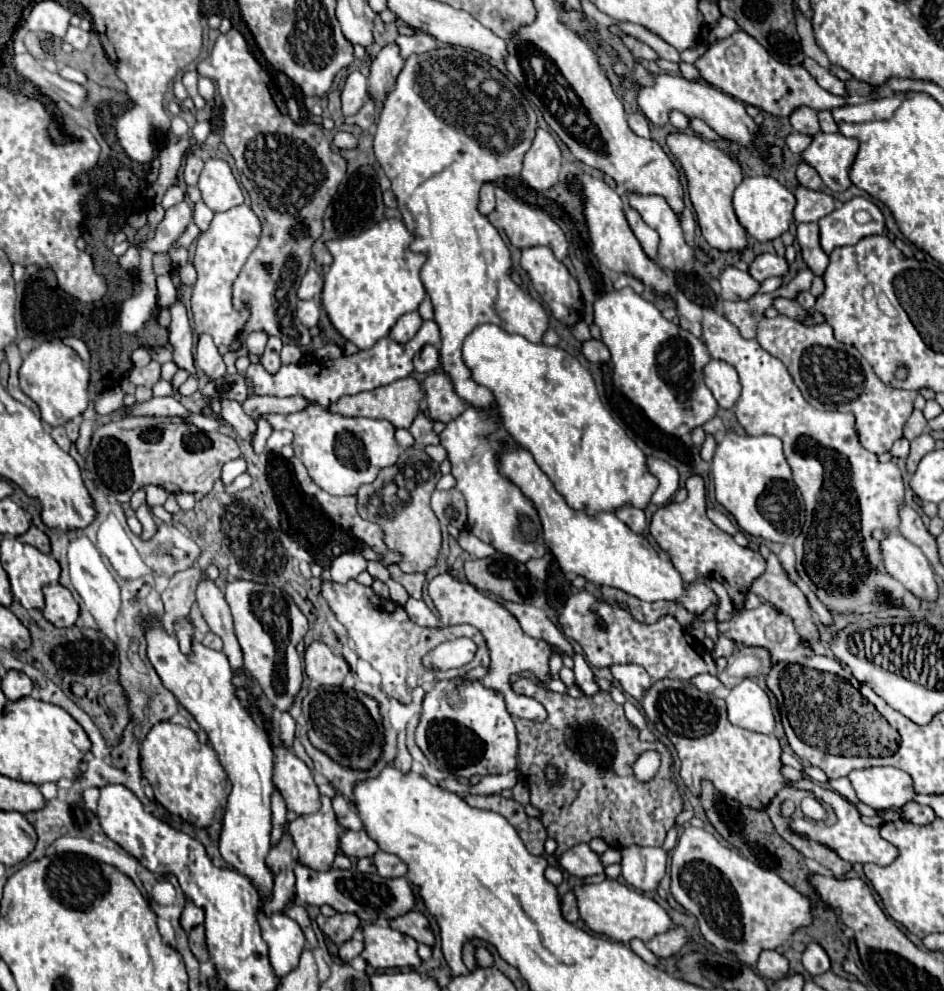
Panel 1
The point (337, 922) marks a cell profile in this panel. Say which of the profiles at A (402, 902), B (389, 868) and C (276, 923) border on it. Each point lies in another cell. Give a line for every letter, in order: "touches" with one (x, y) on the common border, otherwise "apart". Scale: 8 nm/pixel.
A: touches (351, 913)
B: apart
C: apart

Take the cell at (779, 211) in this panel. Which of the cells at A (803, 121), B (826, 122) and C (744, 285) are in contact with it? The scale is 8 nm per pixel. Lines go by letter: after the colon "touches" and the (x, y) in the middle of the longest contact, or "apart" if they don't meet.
A: apart
B: apart
C: apart

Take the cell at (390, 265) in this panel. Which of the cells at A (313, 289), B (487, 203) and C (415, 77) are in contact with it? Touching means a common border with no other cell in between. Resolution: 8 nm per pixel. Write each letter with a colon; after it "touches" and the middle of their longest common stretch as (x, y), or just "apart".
A: touches (323, 285)
B: apart
C: touches (416, 252)

